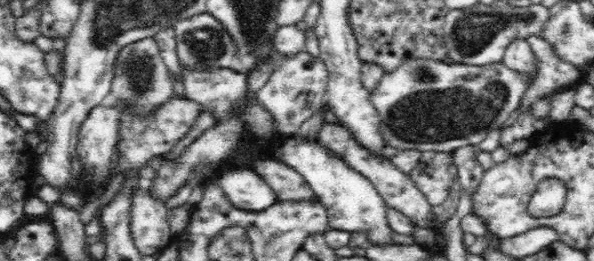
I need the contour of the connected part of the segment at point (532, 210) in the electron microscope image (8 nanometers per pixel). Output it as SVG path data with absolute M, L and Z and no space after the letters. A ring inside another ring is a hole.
M545 178L537 184L533 196L529 199L529 216L537 218L559 212L565 199L565 184L559 178Z

